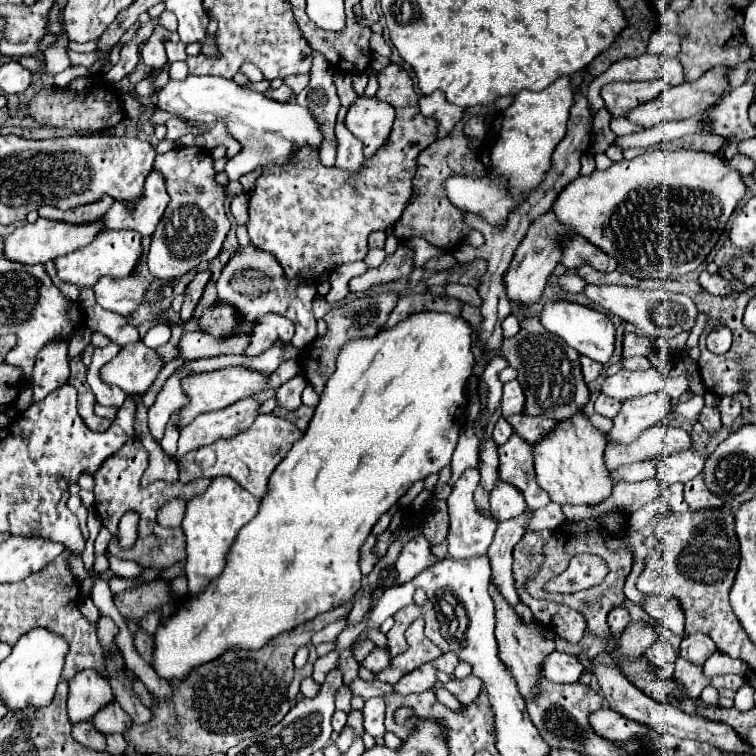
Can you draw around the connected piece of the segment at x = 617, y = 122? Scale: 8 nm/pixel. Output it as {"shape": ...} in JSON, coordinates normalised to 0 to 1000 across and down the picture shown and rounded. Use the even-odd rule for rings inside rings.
{"shape":[[[810,156],[807,159],[807,172],[815,177],[815,180],[825,180],[825,177],[836,177],[836,175],[844,175],[844,172],[849,172],[849,167],[841,167],[841,164],[836,164],[833,159],[828,159],[828,156]]]}

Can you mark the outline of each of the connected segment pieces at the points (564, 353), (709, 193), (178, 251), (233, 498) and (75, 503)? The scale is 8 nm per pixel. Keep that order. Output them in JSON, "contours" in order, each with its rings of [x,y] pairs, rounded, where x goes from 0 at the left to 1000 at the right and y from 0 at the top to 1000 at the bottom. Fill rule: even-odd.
{"contours":[[[[693,418],[688,439],[677,447],[667,447],[659,463],[640,463],[640,474],[648,479],[653,471],[669,474],[672,484],[685,489],[685,505],[693,516],[696,550],[720,550],[738,558],[754,556],[762,545],[770,545],[780,529],[780,516],[767,489],[767,468],[754,460],[743,447],[717,434],[709,418]]],[[[899,196],[899,198],[857,198],[849,206],[841,206],[836,212],[823,212],[817,217],[810,217],[804,225],[794,228],[786,225],[780,233],[767,233],[759,241],[754,241],[738,259],[738,265],[733,267],[730,278],[735,280],[738,291],[746,296],[754,296],[754,302],[759,302],[762,310],[767,310],[770,315],[775,315],[778,320],[783,320],[786,325],[791,325],[796,333],[807,336],[810,341],[817,344],[817,349],[823,349],[828,354],[828,360],[839,362],[841,368],[873,368],[873,370],[894,370],[902,368],[907,362],[921,360],[923,354],[931,352],[934,339],[939,336],[939,331],[944,328],[944,323],[950,320],[952,310],[960,302],[960,294],[966,291],[971,275],[976,272],[976,267],[984,262],[987,257],[987,243],[981,238],[981,230],[971,222],[963,220],[963,212],[952,209],[950,204],[942,201],[926,201],[926,198],[913,198],[913,196]]],[[[238,193],[206,206],[204,222],[220,233],[220,249],[228,265],[201,310],[201,323],[196,331],[196,354],[204,368],[228,370],[230,365],[251,360],[267,344],[278,347],[291,336],[304,304],[304,291],[294,270],[299,254],[283,238],[286,228],[280,214],[283,212],[278,209],[275,198],[259,193]]],[[[304,630],[283,632],[267,656],[246,667],[241,701],[246,706],[246,762],[251,786],[270,783],[272,775],[296,754],[299,733],[304,730],[315,701],[341,680],[341,667],[344,661],[320,643],[315,643],[315,638],[310,638]]],[[[93,656],[87,667],[90,667],[90,675],[106,688],[106,700],[108,701],[110,712],[115,714],[118,710],[118,702],[114,694],[114,680],[116,680],[116,677],[114,677],[114,669],[108,667],[106,656]]]]}

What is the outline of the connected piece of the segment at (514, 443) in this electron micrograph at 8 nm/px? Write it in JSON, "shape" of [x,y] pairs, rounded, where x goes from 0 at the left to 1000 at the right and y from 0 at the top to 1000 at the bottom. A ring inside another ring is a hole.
{"shape":[[[685,574],[659,590],[661,603],[661,635],[680,640],[696,659],[698,672],[717,672],[728,664],[725,653],[709,638],[706,622],[706,590],[690,582]]]}

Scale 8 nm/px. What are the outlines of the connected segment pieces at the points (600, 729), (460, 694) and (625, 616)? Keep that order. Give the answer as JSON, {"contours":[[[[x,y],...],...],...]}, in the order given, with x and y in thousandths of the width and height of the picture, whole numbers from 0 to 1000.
{"contours":[[[[794,937],[780,944],[780,960],[783,966],[807,981],[820,981],[844,971],[860,971],[854,960],[844,960],[844,955],[833,955],[831,950],[823,950],[817,942],[807,937]]],[[[622,892],[622,894],[614,897],[614,899],[598,897],[595,902],[587,905],[587,910],[590,910],[593,915],[598,915],[614,934],[619,934],[619,931],[624,931],[624,929],[632,923],[632,918],[635,918],[635,913],[638,913],[638,902],[632,902],[632,897],[627,897],[627,894]]],[[[812,804],[812,807],[807,807],[807,812],[804,812],[804,828],[807,828],[810,836],[825,833],[831,828],[831,823],[833,823],[833,812],[831,812],[828,804]]]]}

